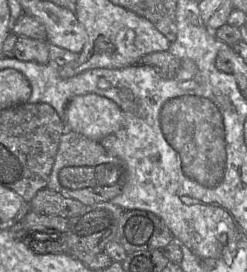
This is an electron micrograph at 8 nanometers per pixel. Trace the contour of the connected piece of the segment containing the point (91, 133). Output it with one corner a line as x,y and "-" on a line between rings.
95,93
73,97
65,110
65,131
100,142
123,125
123,113
111,99

